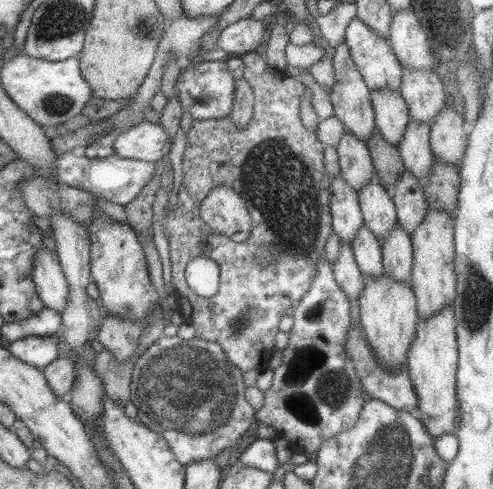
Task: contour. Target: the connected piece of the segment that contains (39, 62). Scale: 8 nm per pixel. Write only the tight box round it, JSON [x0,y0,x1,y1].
[2,54,93,127]

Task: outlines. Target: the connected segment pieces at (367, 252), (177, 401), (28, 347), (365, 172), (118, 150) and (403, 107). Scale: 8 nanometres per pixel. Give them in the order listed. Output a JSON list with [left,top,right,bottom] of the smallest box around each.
[[352,225,384,279],[131,326,256,468],[7,335,62,370],[336,131,377,194],[112,120,170,162],[371,89,411,145]]

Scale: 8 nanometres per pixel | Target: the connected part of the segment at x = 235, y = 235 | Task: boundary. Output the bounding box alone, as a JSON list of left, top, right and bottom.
[200,187,252,242]

